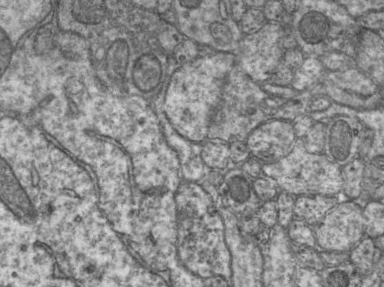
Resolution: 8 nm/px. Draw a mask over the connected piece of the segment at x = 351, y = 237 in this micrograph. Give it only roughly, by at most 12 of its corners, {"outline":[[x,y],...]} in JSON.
{"outline":[[341,199],[311,227],[319,250],[365,236],[363,202]]}

